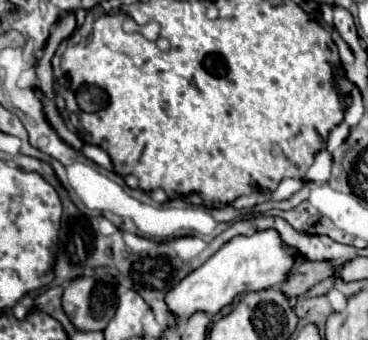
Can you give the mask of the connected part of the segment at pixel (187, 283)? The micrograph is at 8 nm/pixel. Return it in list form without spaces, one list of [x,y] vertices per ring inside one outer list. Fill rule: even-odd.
[[[275,230],[255,232],[249,238],[235,236],[225,242],[203,266],[187,274],[175,288],[171,288],[165,296],[165,304],[169,312],[173,312],[175,320],[187,320],[195,312],[205,312],[213,316],[243,292],[281,286],[295,258],[297,256],[293,256],[293,252],[281,242]]]

